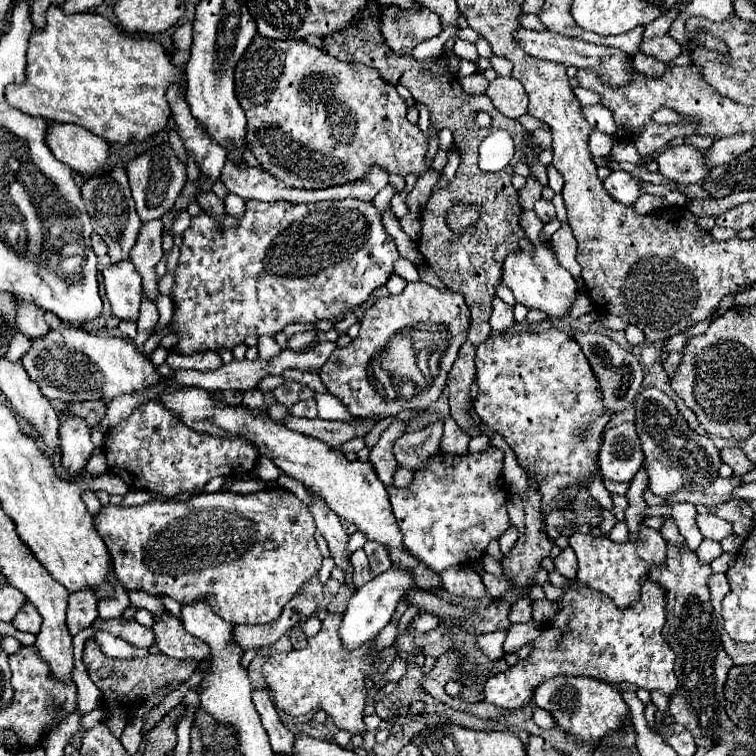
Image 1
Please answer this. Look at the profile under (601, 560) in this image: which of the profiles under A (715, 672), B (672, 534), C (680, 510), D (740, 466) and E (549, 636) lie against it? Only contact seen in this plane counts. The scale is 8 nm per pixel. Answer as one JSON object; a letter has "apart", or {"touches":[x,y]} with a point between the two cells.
{"A":{"touches":[664,562]},"B":{"touches":[662,537]},"C":"apart","D":"apart","E":{"touches":[609,597]}}

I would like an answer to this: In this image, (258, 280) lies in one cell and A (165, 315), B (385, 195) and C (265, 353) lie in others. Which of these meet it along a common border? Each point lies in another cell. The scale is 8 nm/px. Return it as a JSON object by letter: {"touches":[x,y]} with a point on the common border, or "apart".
{"A":{"touches":[173,312]},"B":{"touches":[376,209]},"C":{"touches":[266,334]}}

